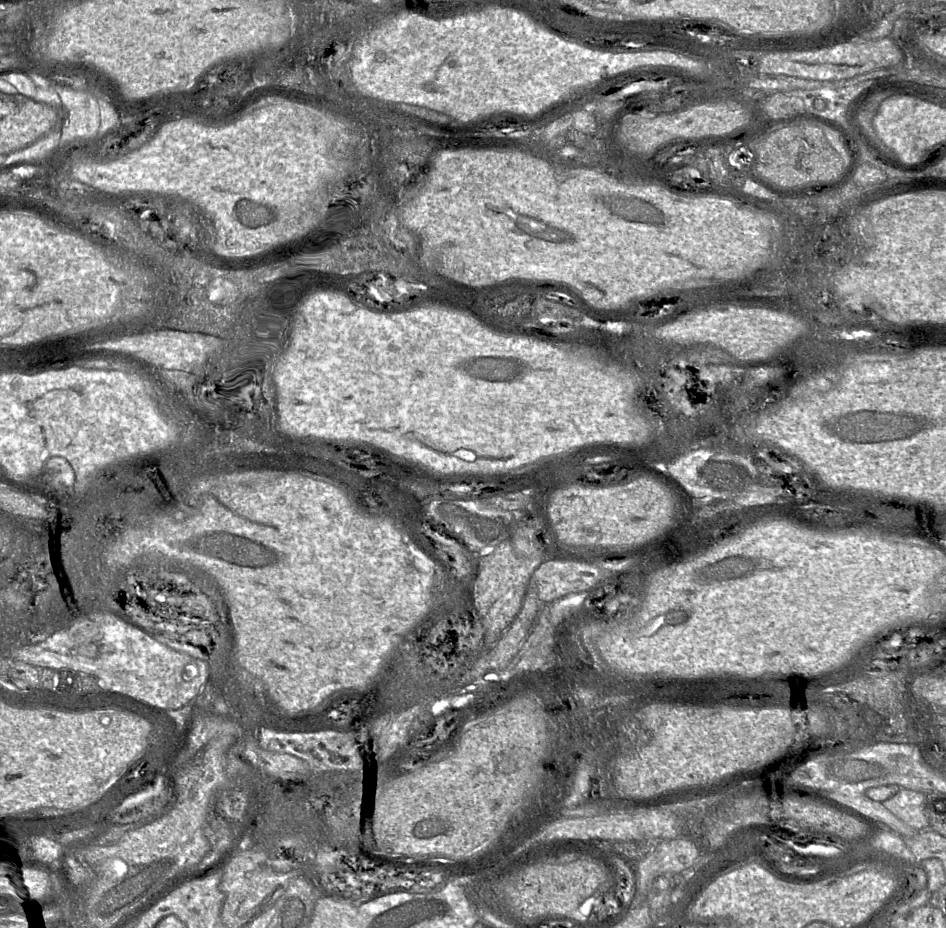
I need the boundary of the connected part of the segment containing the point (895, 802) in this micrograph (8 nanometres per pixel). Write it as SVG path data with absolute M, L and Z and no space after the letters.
M900 788L897 794L885 800L882 804L908 826L916 830L924 830L928 828L925 797L926 795L923 792Z

